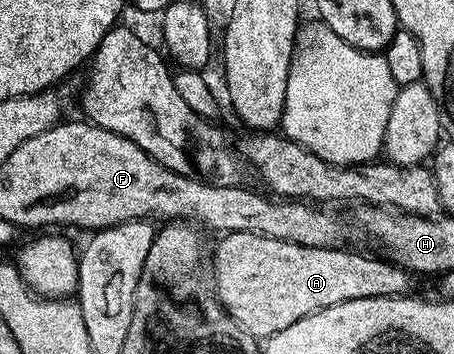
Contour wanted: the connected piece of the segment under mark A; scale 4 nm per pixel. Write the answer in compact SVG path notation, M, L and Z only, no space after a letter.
M229 232L215 248L215 284L217 299L228 316L232 316L241 327L256 338L270 338L281 330L293 326L301 318L314 312L337 306L350 300L385 298L386 296L407 296L415 288L416 273L400 264L393 264L386 258L362 256L345 248L314 248L301 246L288 240L265 238L261 234Z

